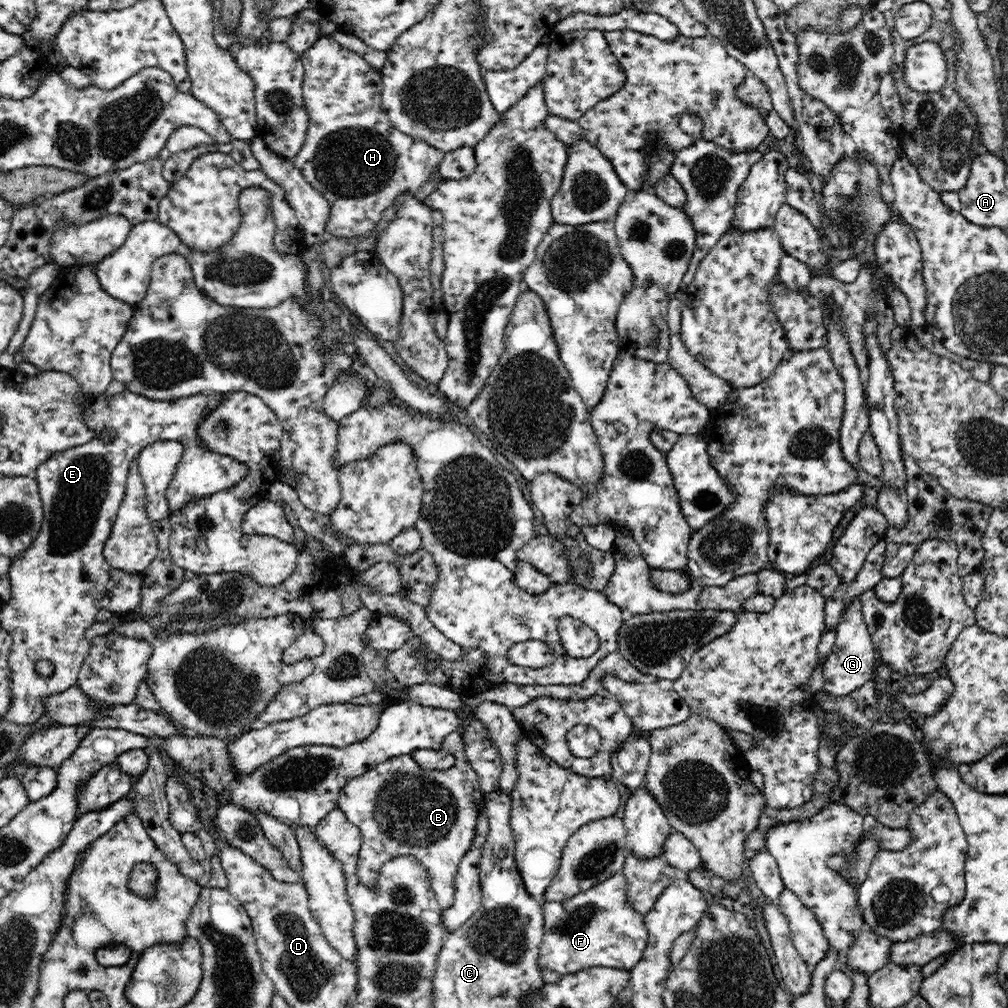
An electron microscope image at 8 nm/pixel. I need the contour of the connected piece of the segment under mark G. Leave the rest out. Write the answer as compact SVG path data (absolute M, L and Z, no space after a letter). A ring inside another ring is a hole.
M854 597L844 609L840 622L837 626L836 642L832 652L823 664L824 688L823 690L839 697L850 694L860 686L873 679L879 657L874 648L870 631L864 622L859 597Z

